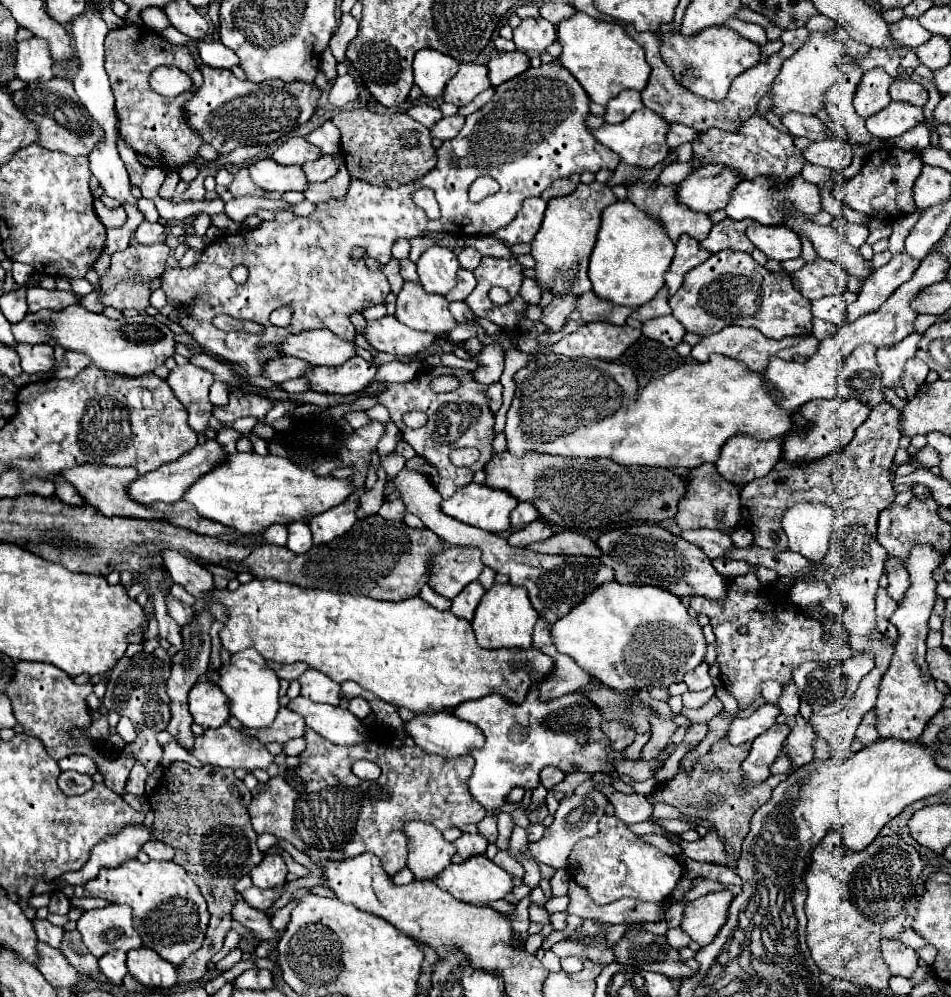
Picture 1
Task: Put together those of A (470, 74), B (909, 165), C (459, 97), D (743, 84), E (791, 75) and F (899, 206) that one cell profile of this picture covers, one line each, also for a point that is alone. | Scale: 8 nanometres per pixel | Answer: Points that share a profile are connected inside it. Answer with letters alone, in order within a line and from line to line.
A C
B F
D
E

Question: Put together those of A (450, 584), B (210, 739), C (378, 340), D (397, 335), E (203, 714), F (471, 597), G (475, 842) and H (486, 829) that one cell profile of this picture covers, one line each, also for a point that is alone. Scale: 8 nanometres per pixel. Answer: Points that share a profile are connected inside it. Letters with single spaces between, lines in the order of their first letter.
A
B
C D
E
F
G
H

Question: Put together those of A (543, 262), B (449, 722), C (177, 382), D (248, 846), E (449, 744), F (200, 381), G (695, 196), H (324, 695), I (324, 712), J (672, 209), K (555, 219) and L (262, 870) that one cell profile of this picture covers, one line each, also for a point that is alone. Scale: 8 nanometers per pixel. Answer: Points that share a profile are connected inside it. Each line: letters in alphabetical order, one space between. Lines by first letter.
A K
B E
C F
D
G
H
I
J
L

